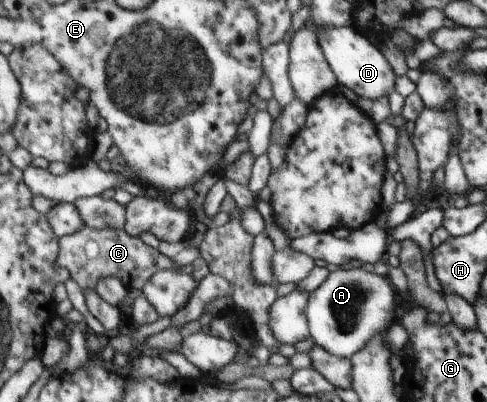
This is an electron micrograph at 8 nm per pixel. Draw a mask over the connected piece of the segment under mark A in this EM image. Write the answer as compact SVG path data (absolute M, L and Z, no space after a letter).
M369 267L330 268L326 280L311 293L306 309L312 340L334 356L350 359L371 340L371 336L385 332L394 321L394 291L387 276L379 276Z

